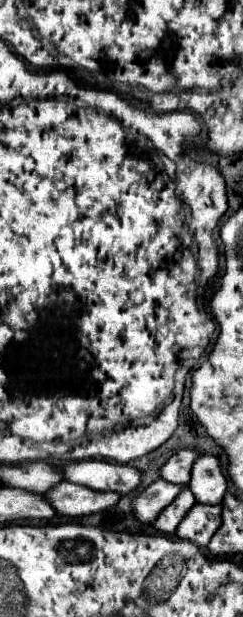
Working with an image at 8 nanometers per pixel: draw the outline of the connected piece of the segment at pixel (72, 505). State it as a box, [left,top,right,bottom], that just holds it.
[45,483,121,517]

